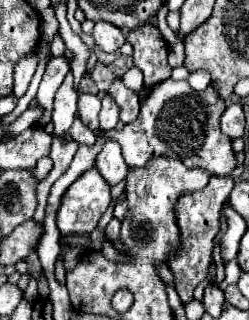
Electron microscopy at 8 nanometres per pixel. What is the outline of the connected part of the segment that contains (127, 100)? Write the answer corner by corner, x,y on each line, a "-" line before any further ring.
114,80
108,88
108,96
112,96
112,100
120,106
120,122
124,124
130,124
138,118
138,112
140,112
140,98
136,92
128,90
122,80

